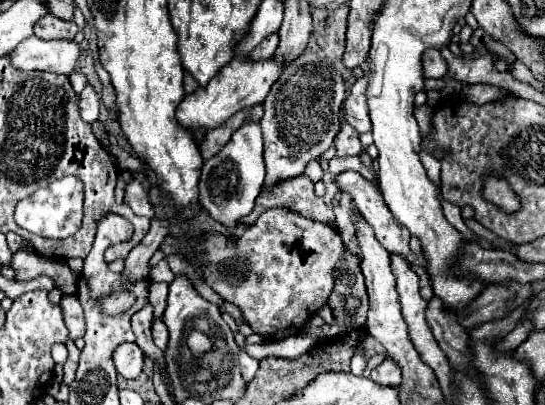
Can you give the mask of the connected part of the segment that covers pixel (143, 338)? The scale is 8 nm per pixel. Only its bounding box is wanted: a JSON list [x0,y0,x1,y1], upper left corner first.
[131,303,167,383]

